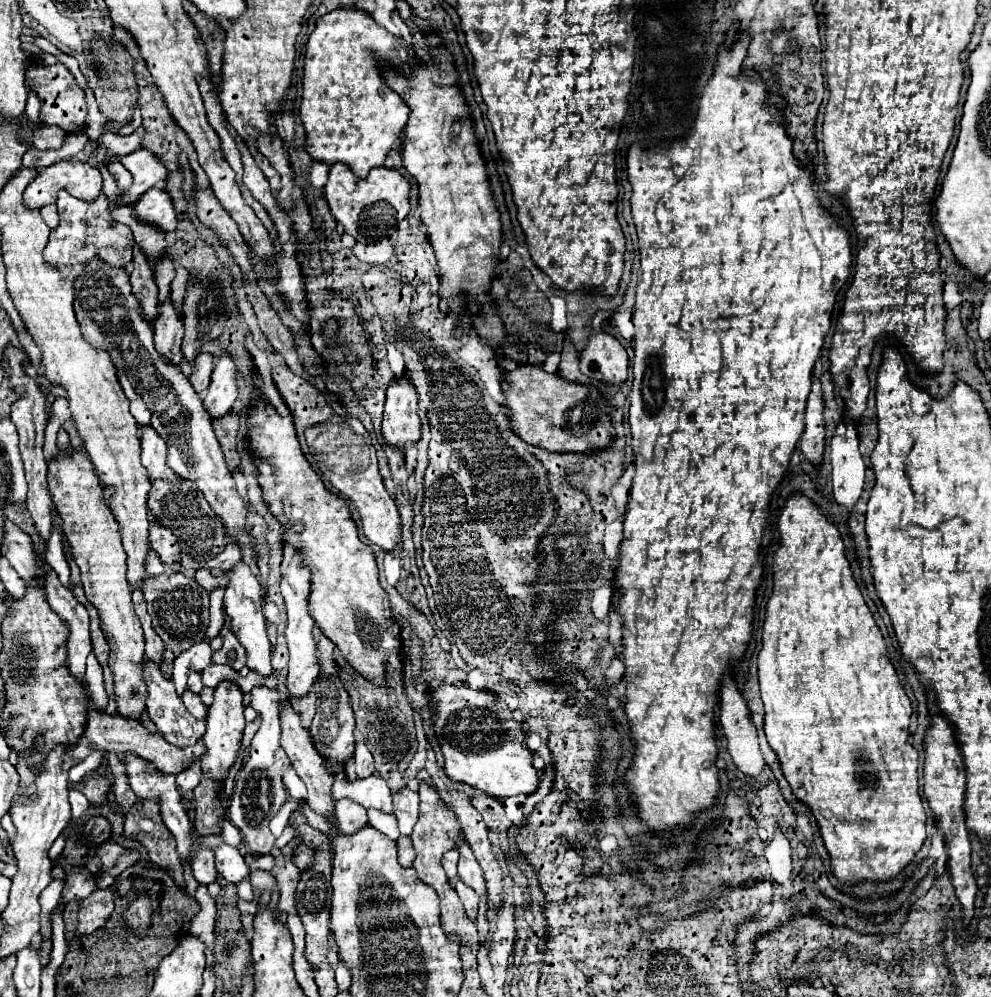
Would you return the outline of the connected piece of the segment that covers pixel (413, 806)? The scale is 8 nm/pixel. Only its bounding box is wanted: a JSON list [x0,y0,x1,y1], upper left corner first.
[393,789,419,835]

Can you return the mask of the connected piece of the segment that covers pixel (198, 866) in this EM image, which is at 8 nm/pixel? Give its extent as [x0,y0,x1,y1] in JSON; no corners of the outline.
[191,851,217,883]

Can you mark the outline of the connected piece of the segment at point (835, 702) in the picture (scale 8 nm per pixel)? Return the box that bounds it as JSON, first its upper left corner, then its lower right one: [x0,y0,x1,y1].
[757,491,925,885]

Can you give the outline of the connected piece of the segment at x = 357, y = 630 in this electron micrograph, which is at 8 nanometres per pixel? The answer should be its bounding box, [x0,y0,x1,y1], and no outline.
[249,395,401,685]

